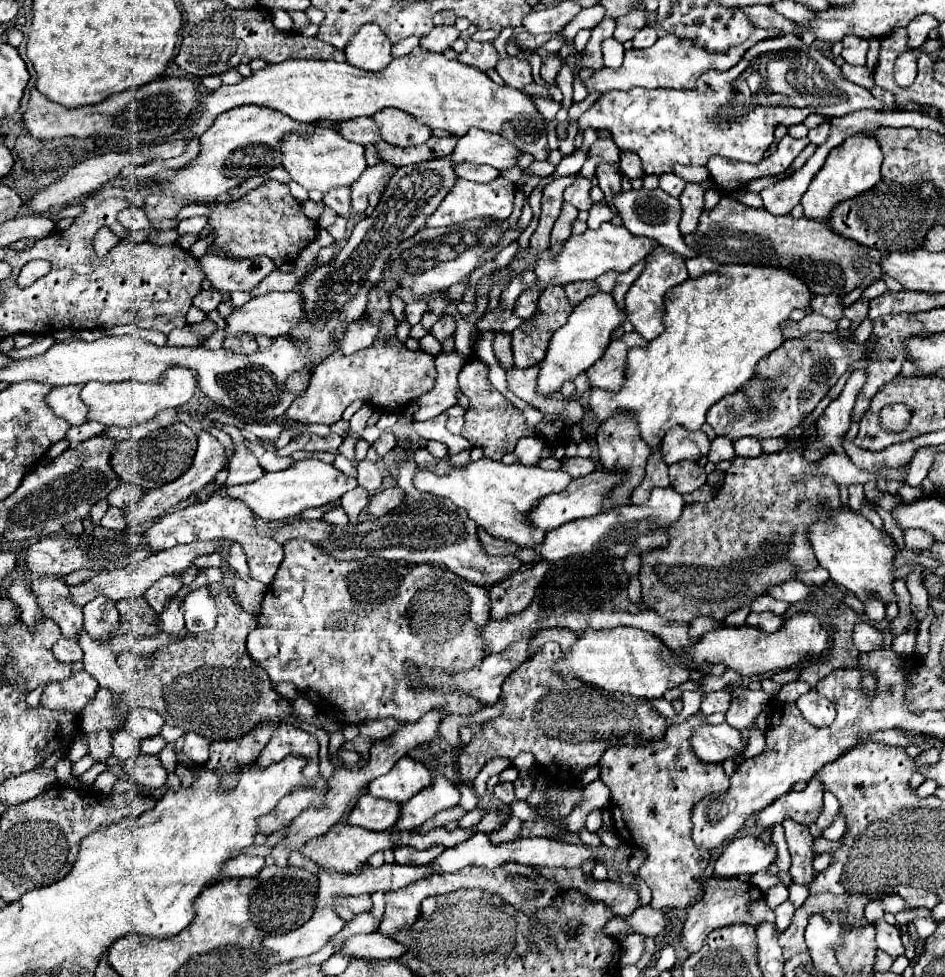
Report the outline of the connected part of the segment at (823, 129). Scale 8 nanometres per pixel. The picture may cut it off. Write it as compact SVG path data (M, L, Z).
M824 122L814 129L809 130L807 137L810 142L820 146L830 134L830 123Z

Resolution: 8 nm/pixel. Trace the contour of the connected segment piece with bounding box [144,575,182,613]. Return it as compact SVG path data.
M170 575L170 577L162 577L158 579L152 587L146 589L144 599L156 609L156 613L160 613L164 609L164 603L174 597L178 591L182 589L182 579L180 575Z

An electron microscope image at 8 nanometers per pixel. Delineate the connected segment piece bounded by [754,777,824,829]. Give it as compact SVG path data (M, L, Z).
M812 777L804 791L800 793L790 791L780 799L776 799L770 807L758 811L758 815L754 815L754 823L758 827L768 829L774 827L776 823L782 823L786 817L790 817L798 823L808 825L816 821L822 811L822 795L824 795L822 781L818 777Z

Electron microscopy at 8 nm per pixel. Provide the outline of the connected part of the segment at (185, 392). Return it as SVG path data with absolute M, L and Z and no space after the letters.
M172 367L168 369L158 383L138 383L138 381L124 381L124 383L98 383L90 381L84 385L80 399L90 407L88 419L98 421L104 425L118 425L130 427L144 421L154 419L164 409L174 409L184 405L196 391L196 379L190 369Z

